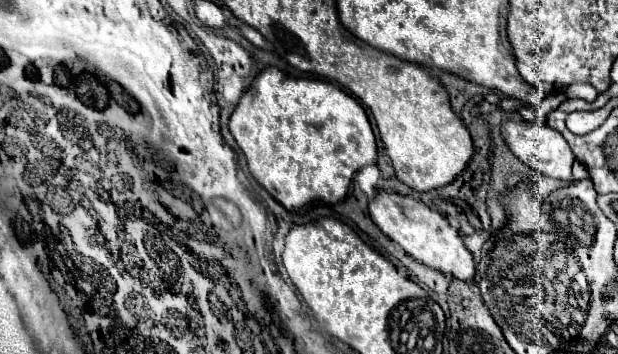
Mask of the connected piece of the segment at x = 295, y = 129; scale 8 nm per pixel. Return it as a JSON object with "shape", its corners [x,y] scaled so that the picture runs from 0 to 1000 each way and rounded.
{"shape":[[[443,189],[424,201],[408,246],[395,257],[369,353],[398,438],[408,500],[466,596],[485,590],[502,568],[547,573],[560,556],[573,489],[608,455],[605,376],[592,314],[576,280],[528,229],[469,223]]]}

